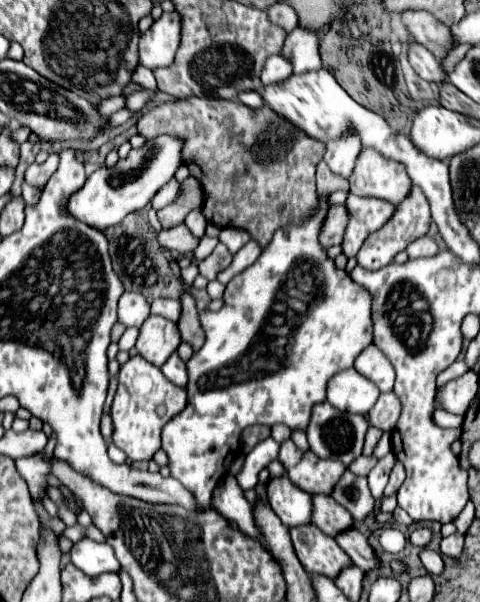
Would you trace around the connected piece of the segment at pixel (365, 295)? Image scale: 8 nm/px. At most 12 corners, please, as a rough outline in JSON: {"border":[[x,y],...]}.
{"border":[[274,233],[202,311],[170,475],[208,507],[250,425],[306,429],[370,293]]}

